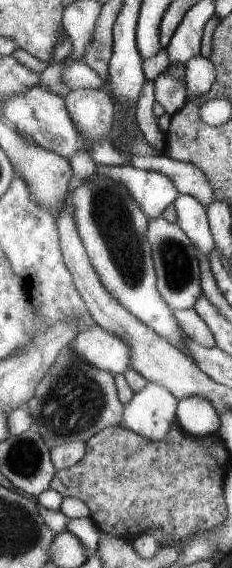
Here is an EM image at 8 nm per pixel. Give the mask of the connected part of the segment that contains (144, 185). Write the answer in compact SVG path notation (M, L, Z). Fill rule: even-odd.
M130 164L99 165L96 166L95 173L122 184L148 218L160 216L164 208L179 195L172 180L154 170L137 169Z

